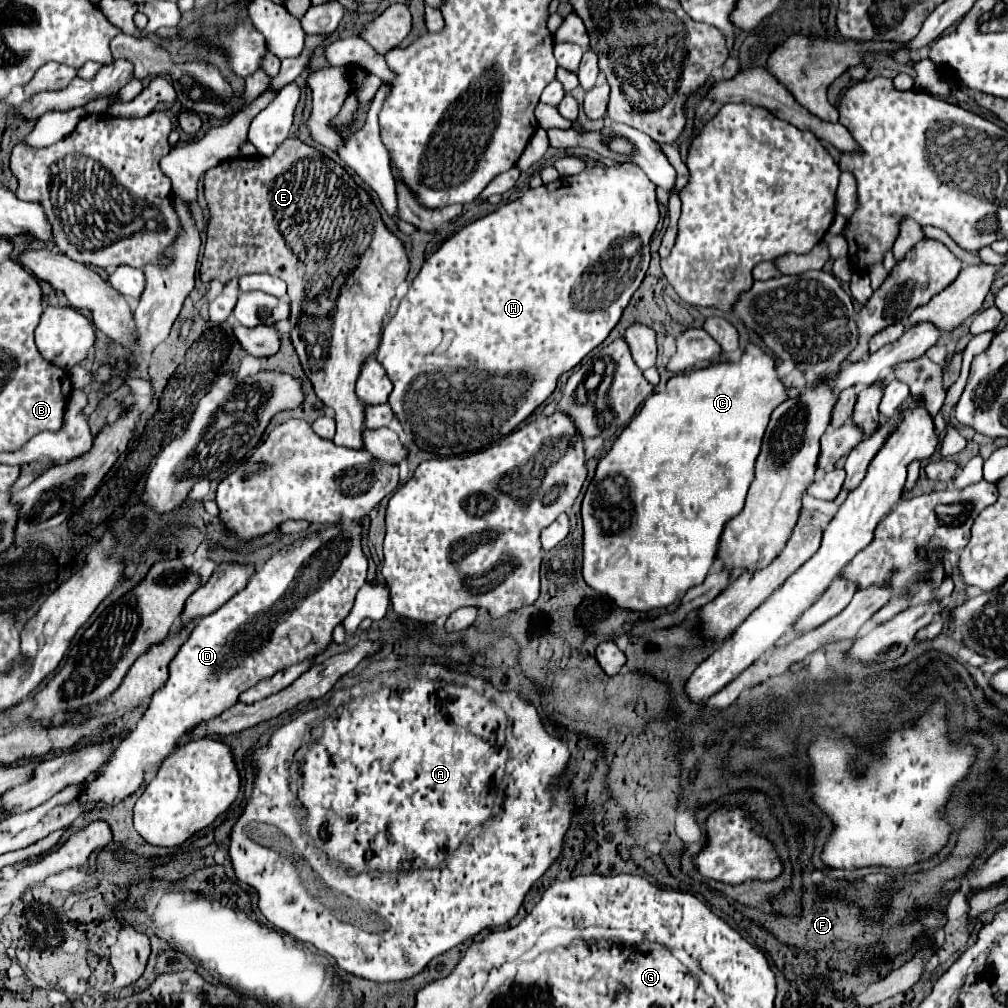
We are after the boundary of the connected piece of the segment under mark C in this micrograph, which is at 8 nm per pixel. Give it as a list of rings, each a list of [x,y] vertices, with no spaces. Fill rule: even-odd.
[[[748,345],[738,363],[718,363],[706,369],[678,373],[664,389],[654,391],[618,435],[612,449],[600,459],[590,491],[582,501],[582,575],[586,585],[608,595],[616,607],[638,613],[664,609],[690,587],[700,585],[716,557],[726,521],[736,517],[744,507],[744,497],[752,483],[752,467],[760,453],[770,413],[782,401],[798,398],[800,394],[798,389],[786,391],[782,387],[772,357],[756,345]],[[616,475],[626,479],[626,499],[598,499],[596,487],[604,479],[616,479]]]

